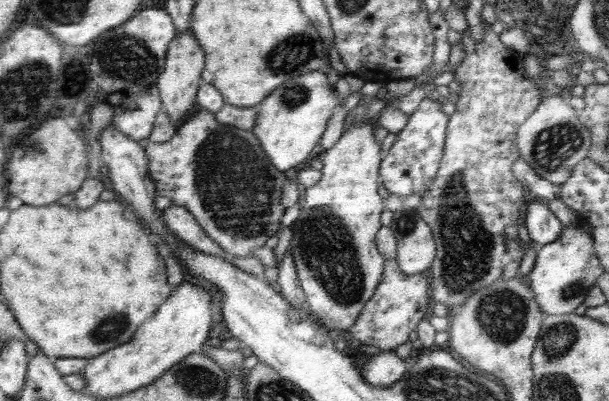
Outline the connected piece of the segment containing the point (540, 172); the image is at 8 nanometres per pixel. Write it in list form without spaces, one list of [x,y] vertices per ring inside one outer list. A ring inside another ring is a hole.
[[[556,92],[546,95],[535,112],[520,126],[516,145],[519,156],[538,178],[561,186],[571,177],[574,168],[587,158],[590,132],[581,124],[577,112]]]

